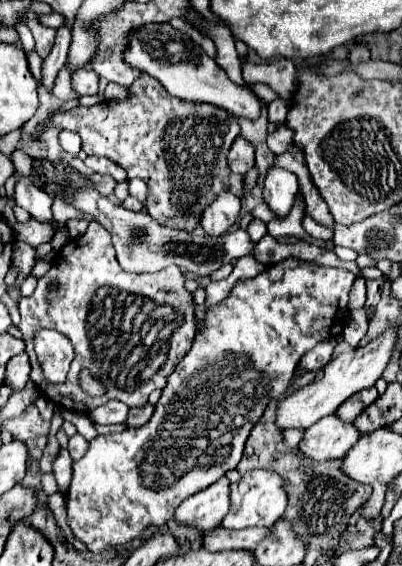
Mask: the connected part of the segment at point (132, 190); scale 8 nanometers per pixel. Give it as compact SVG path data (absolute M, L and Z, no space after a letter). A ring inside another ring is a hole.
M129 180L129 196L145 202L145 198L147 198L147 184L143 180Z

